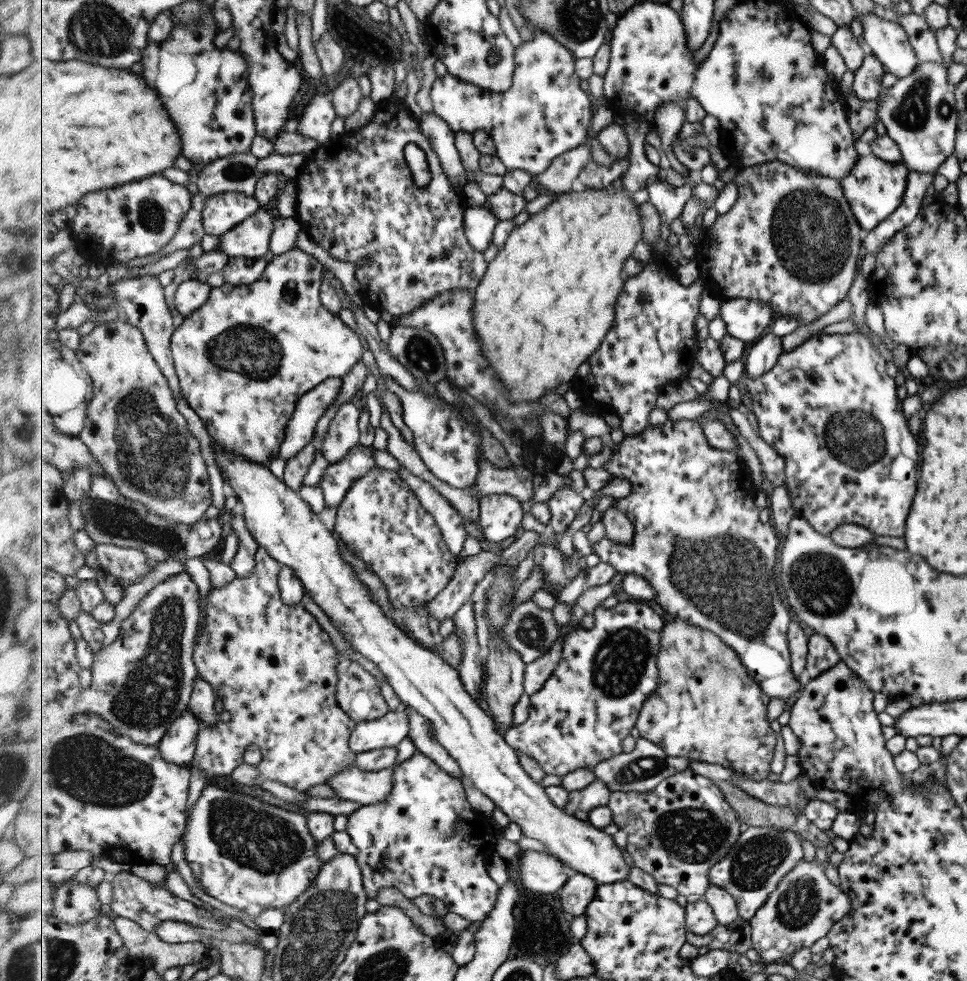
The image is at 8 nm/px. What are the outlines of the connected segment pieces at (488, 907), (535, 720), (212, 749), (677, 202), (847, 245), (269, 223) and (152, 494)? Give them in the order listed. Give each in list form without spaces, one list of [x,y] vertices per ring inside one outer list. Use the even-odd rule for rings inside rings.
[[[415,751],[395,768],[394,787],[395,790],[387,800],[363,805],[349,816],[345,828],[358,848],[355,857],[361,867],[369,898],[378,898],[382,888],[394,886],[411,900],[419,896],[434,896],[444,901],[448,911],[471,922],[483,922],[495,908],[501,888],[487,872],[491,854],[497,850],[493,850],[491,844],[484,843],[485,831],[481,832],[477,826],[480,814],[467,802],[461,780],[442,769],[431,757]]]
[[[623,601],[617,603],[614,607],[610,609],[604,608],[599,605],[594,610],[594,626],[591,629],[585,629],[581,626],[579,628],[575,627],[565,638],[565,648],[563,648],[563,658],[561,662],[557,665],[553,676],[547,680],[544,687],[530,696],[531,706],[529,718],[519,725],[514,725],[509,728],[509,730],[504,731],[506,741],[513,745],[515,750],[521,749],[525,754],[532,756],[537,759],[542,766],[542,769],[547,774],[555,774],[555,776],[565,776],[570,772],[575,772],[580,768],[588,768],[589,770],[595,770],[598,764],[604,762],[604,760],[609,760],[623,753],[623,740],[631,734],[631,730],[636,727],[638,723],[638,718],[640,712],[642,711],[643,705],[647,702],[652,694],[659,688],[660,685],[660,670],[658,667],[658,655],[660,652],[660,643],[662,639],[662,632],[664,626],[663,618],[647,604],[637,603],[636,601]]]
[[[262,546],[256,554],[256,562],[257,566],[249,578],[236,579],[231,585],[225,585],[223,588],[213,588],[207,594],[207,600],[205,600],[205,627],[195,648],[194,662],[201,676],[207,682],[210,682],[216,690],[216,694],[222,700],[223,709],[231,714],[231,719],[226,723],[221,722],[219,726],[200,729],[192,765],[205,771],[209,782],[222,776],[230,776],[235,783],[251,786],[259,786],[263,780],[274,780],[307,795],[311,786],[328,784],[330,778],[341,772],[345,767],[355,765],[358,753],[351,750],[350,738],[359,722],[354,721],[338,703],[338,665],[341,661],[339,661],[339,654],[335,652],[331,636],[317,622],[317,618],[305,610],[300,603],[290,605],[284,601],[279,588],[279,573],[281,573],[282,564],[271,557],[270,553]],[[251,745],[257,745],[261,748],[262,761],[257,766],[244,762],[246,748]]]
[[[693,171],[691,182],[682,187],[653,178],[647,186],[648,200],[658,208],[662,222],[669,225],[681,216],[687,202],[694,197],[693,188],[699,184],[701,184],[699,171]]]
[[[771,160],[767,163],[755,166],[745,167],[739,170],[734,180],[738,186],[739,198],[735,206],[728,213],[718,215],[712,227],[704,231],[704,238],[707,246],[703,246],[702,254],[696,254],[695,260],[700,268],[700,276],[705,280],[706,292],[718,298],[721,302],[727,302],[731,299],[748,298],[751,300],[762,300],[768,302],[773,308],[776,318],[791,316],[799,319],[799,322],[807,324],[814,321],[819,316],[826,314],[833,306],[836,306],[840,300],[847,296],[847,290],[851,286],[851,280],[855,276],[855,260],[859,256],[859,247],[862,238],[859,238],[861,227],[855,220],[853,210],[843,196],[839,181],[817,176],[801,169],[794,168],[781,160]]]
[[[261,208],[253,216],[238,224],[233,231],[219,237],[215,250],[231,257],[259,258],[270,250],[275,216]]]
[[[122,319],[95,326],[81,339],[72,340],[79,360],[92,376],[95,389],[85,428],[78,437],[89,447],[123,496],[142,502],[151,513],[161,514],[175,523],[199,523],[214,504],[202,442],[191,432],[186,416],[178,409],[170,382],[151,354],[141,329]]]

